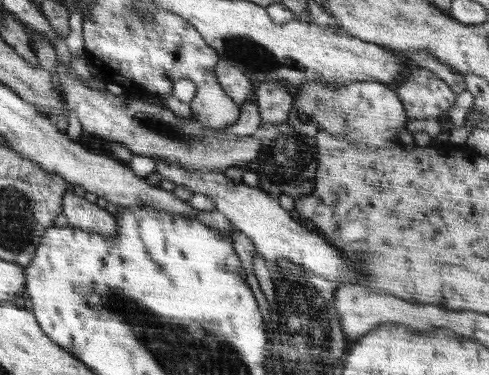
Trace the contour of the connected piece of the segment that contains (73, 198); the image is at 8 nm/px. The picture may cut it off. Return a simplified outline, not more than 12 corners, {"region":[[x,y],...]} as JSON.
{"region":[[71,187],[62,199],[70,226],[86,234],[115,236],[112,213]]}

